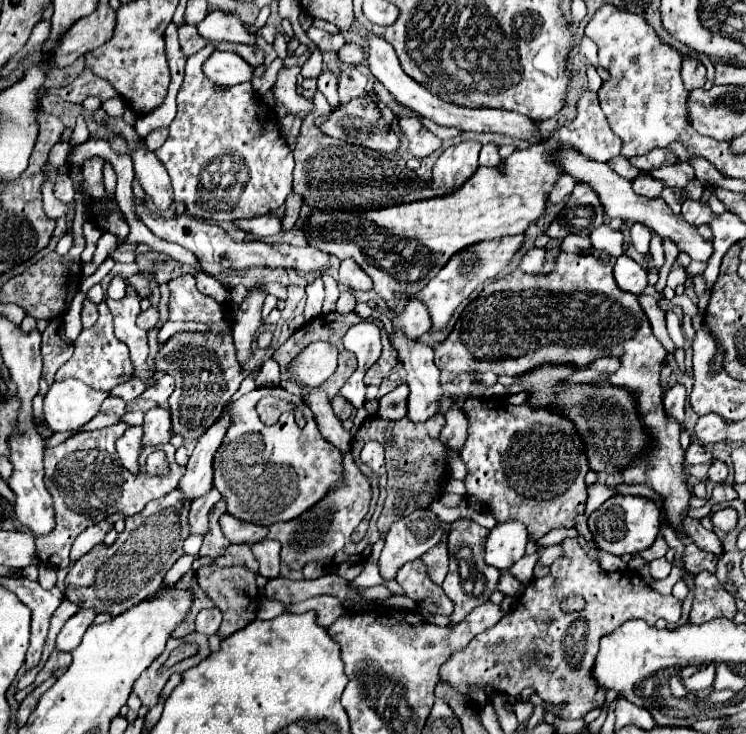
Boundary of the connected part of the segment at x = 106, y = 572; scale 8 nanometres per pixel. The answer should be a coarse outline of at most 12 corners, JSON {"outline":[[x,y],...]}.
{"outline":[[180,489],[126,517],[66,575],[80,609],[116,617],[182,557]]}

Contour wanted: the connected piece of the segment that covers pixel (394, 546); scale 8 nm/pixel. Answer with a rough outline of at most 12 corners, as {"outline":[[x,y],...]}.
{"outline":[[418,509],[392,523],[378,567],[384,579],[440,543],[442,521]]}

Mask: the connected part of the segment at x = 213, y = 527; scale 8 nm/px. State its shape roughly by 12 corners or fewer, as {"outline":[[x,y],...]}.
{"outline":[[224,499],[208,515],[210,525],[200,555],[222,557],[230,541],[218,519],[226,513]]}

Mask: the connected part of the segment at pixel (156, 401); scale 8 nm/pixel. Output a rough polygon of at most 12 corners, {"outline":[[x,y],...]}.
{"outline":[[170,375],[158,377],[156,385],[146,389],[132,403],[162,405],[174,389]]}

